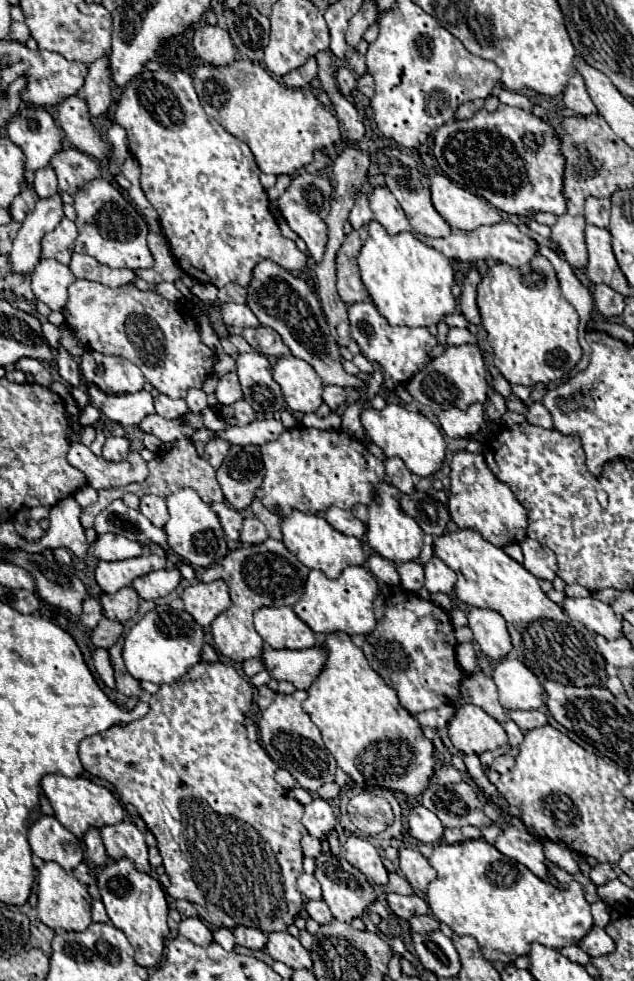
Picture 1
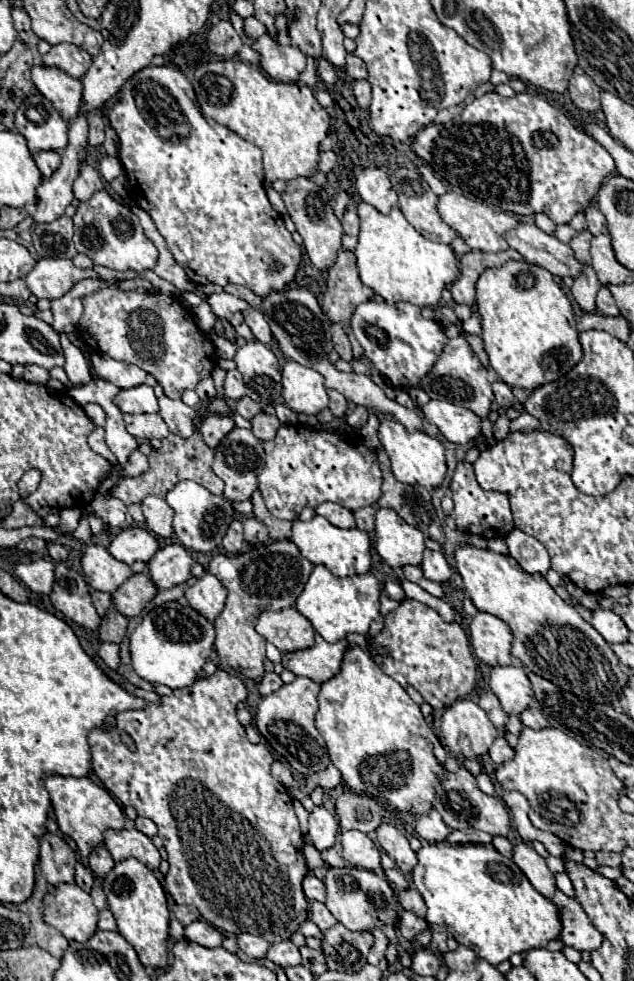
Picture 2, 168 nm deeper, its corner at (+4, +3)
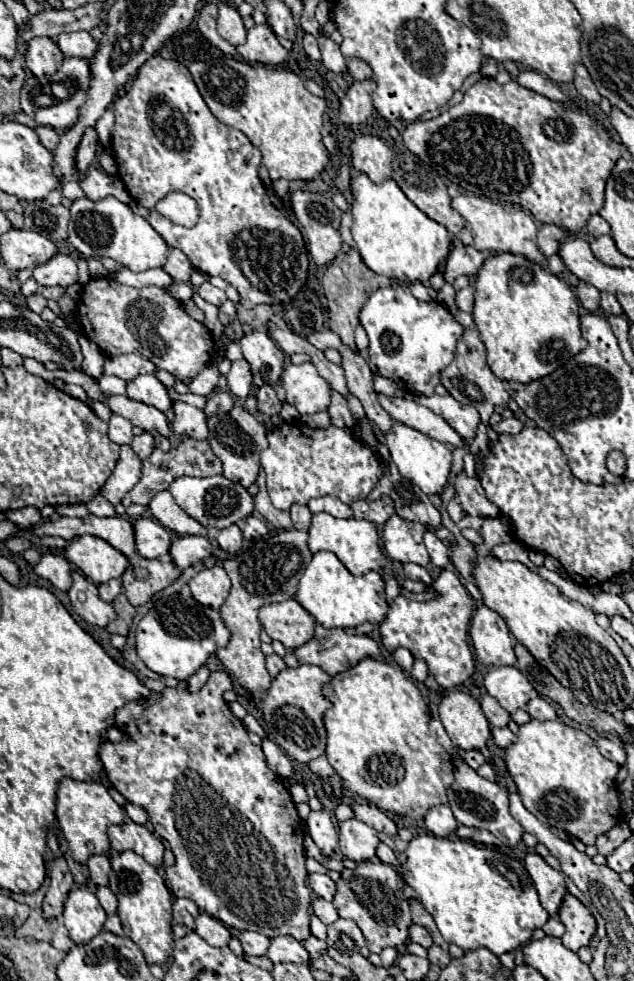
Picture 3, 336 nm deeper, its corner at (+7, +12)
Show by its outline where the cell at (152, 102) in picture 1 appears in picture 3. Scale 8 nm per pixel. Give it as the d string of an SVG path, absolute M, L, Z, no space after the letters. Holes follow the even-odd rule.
M156 54L140 66L132 90L128 90L124 98L114 100L114 114L112 154L118 164L118 176L130 196L148 210L148 222L168 242L168 246L182 250L196 270L230 282L238 290L244 308L254 308L258 304L286 304L294 300L308 280L308 250L304 238L290 222L280 196L268 190L258 178L258 166L262 160L260 150L252 146L240 130L230 128L212 116L188 68ZM168 192L184 192L198 202L200 220L194 228L178 226L156 212L156 202ZM254 228L264 234L244 234Z

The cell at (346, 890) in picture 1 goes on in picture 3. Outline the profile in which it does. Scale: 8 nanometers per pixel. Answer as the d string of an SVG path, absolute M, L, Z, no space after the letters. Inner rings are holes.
M362 862L356 870L344 870L340 880L336 882L338 892L334 896L334 906L338 908L338 914L342 918L350 918L358 924L366 938L366 946L370 952L380 954L386 946L400 948L408 942L408 926L412 924L410 918L410 906L400 906L400 900L396 896L398 888L398 874L388 864L374 864L374 862Z

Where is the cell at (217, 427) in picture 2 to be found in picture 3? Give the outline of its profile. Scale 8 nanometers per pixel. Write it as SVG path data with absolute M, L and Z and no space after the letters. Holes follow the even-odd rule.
M214 392L210 398L208 398L208 404L206 404L206 416L212 416L216 412L228 412L232 410L234 402L232 402L232 396L230 392Z

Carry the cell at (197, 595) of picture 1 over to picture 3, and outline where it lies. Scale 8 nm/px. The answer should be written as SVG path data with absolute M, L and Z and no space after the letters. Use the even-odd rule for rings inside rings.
M214 566L214 568L206 568L206 570L198 572L190 580L188 586L192 590L192 596L200 604L218 610L224 604L224 600L228 598L230 578L222 566Z

